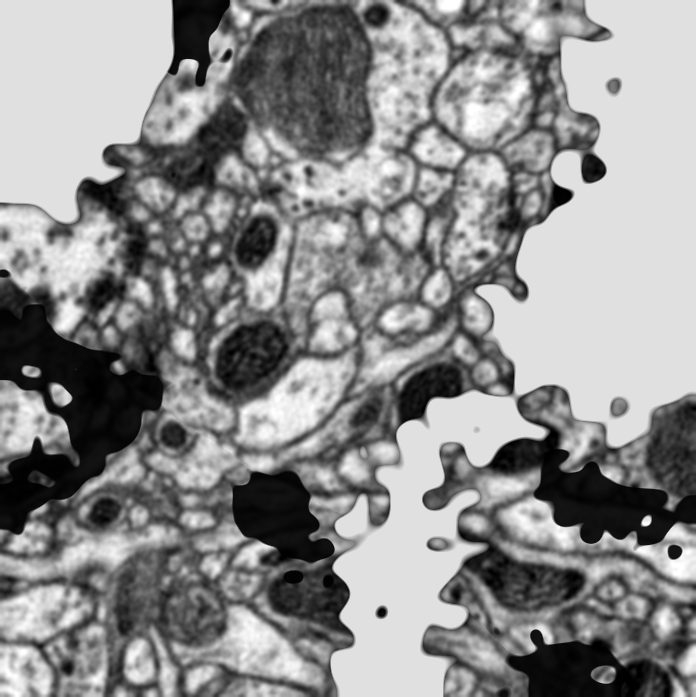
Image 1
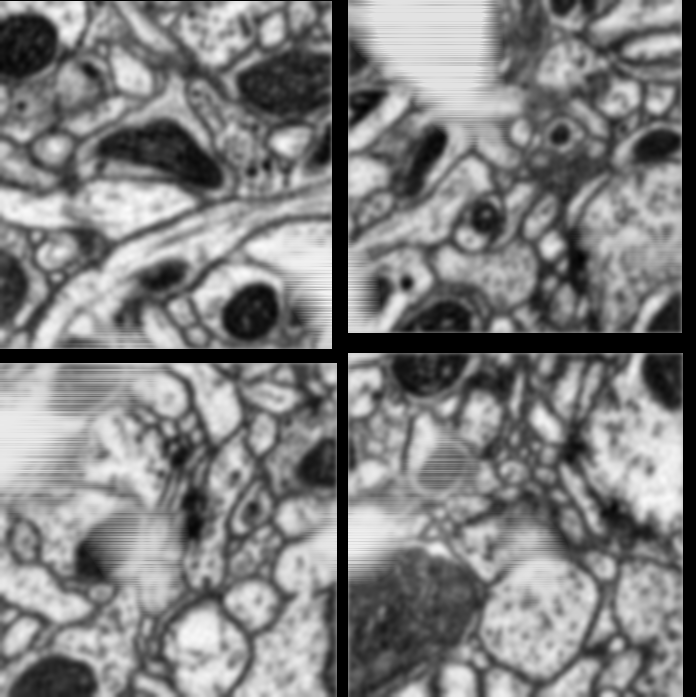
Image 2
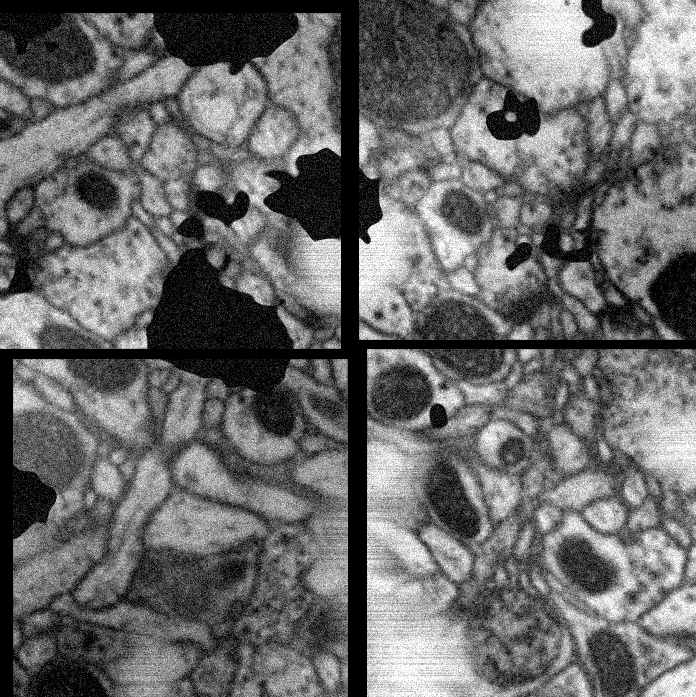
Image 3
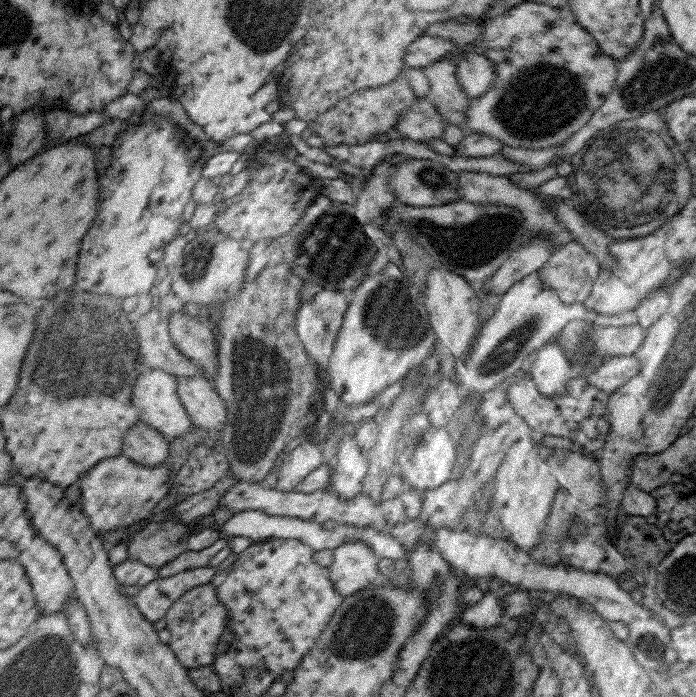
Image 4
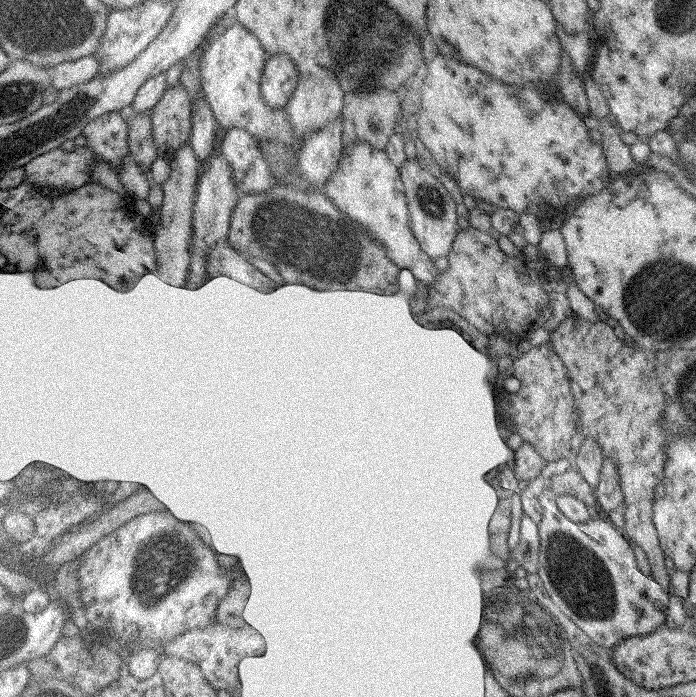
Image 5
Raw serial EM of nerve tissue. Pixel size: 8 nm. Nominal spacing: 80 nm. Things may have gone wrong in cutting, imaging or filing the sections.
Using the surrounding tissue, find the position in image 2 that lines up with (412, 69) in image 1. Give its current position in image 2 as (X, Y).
(267, 690)

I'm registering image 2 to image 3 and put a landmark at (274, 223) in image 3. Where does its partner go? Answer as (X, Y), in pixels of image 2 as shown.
(269, 511)

